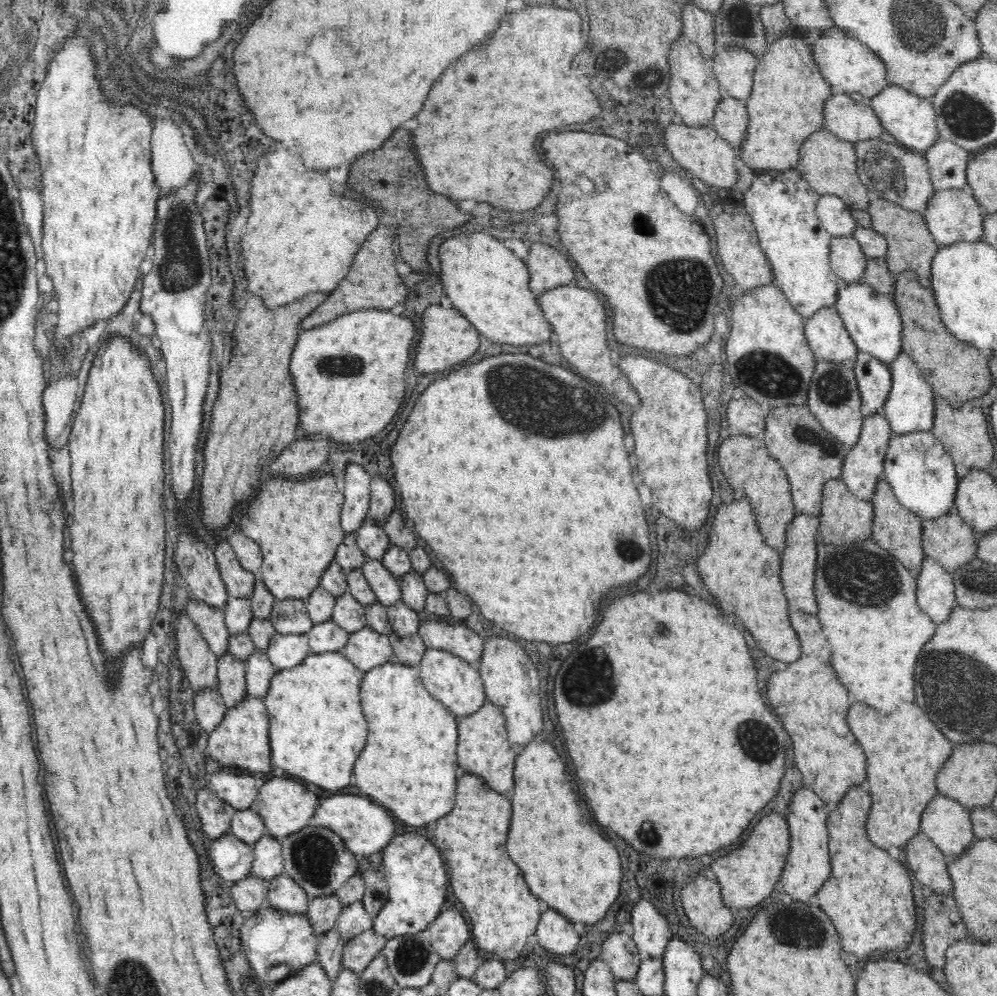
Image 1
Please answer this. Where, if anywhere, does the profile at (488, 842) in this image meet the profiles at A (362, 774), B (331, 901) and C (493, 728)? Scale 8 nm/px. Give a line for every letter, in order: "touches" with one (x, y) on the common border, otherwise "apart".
A: touches (451, 810)
B: apart
C: touches (487, 783)

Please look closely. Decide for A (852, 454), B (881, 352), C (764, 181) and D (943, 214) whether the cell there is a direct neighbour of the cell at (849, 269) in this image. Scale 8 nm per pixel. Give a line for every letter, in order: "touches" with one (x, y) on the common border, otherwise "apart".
A: apart
B: touches (849, 282)
C: touches (829, 260)
D: apart

